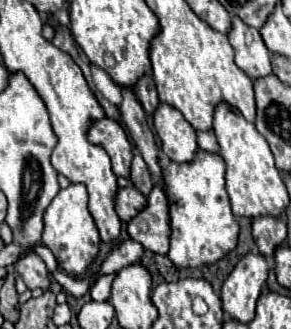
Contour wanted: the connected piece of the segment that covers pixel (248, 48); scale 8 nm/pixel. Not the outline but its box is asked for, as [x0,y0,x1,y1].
[229,18,271,78]

